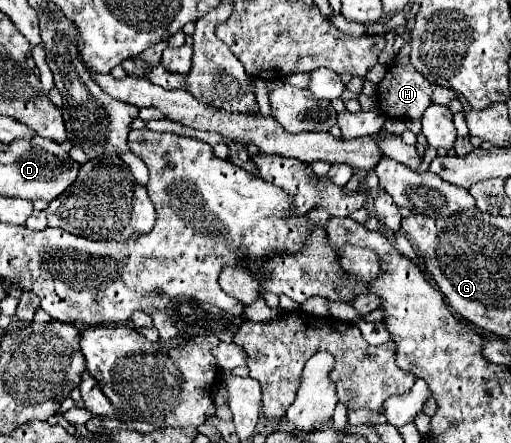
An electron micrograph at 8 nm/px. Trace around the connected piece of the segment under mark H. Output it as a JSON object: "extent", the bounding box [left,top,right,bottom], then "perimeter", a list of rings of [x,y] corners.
{"extent":[378,42,456,118],"perimeter":[[[406,42],[400,52],[396,54],[394,64],[388,68],[384,80],[378,84],[378,100],[380,100],[380,110],[390,116],[390,118],[422,118],[424,110],[430,104],[440,104],[440,106],[448,106],[448,102],[456,98],[456,92],[452,92],[450,88],[442,88],[438,84],[428,82],[412,64],[410,64],[410,42]]]}

